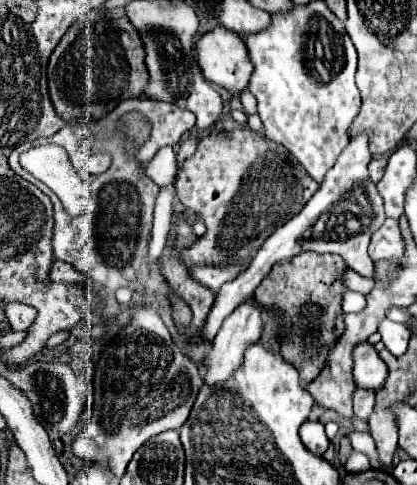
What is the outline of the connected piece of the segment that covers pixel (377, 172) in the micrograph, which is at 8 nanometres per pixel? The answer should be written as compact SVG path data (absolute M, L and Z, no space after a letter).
M382 157L382 159L372 159L372 161L370 161L368 171L370 171L370 179L372 179L372 183L376 183L376 181L382 179L384 167L386 167L386 157Z

